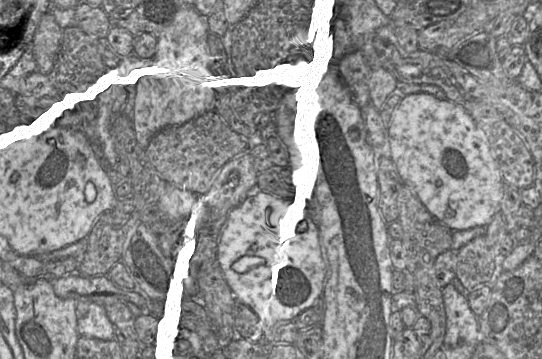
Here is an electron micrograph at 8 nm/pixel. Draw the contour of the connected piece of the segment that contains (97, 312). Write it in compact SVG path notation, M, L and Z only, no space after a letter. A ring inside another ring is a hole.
M89 303L86 314L80 313L82 336L97 336L102 339L122 338L116 325L111 321L102 303Z

